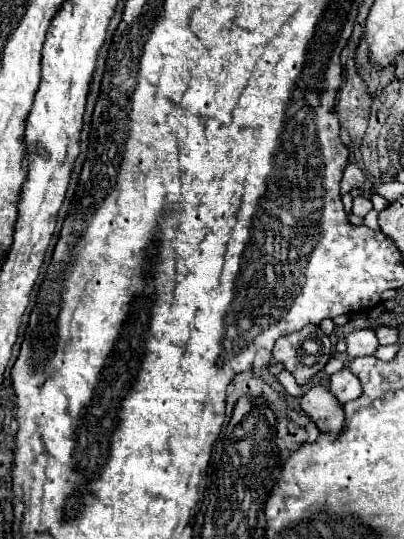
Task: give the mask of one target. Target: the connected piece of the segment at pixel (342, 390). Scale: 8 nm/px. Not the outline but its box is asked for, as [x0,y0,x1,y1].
[330,367,362,403]

